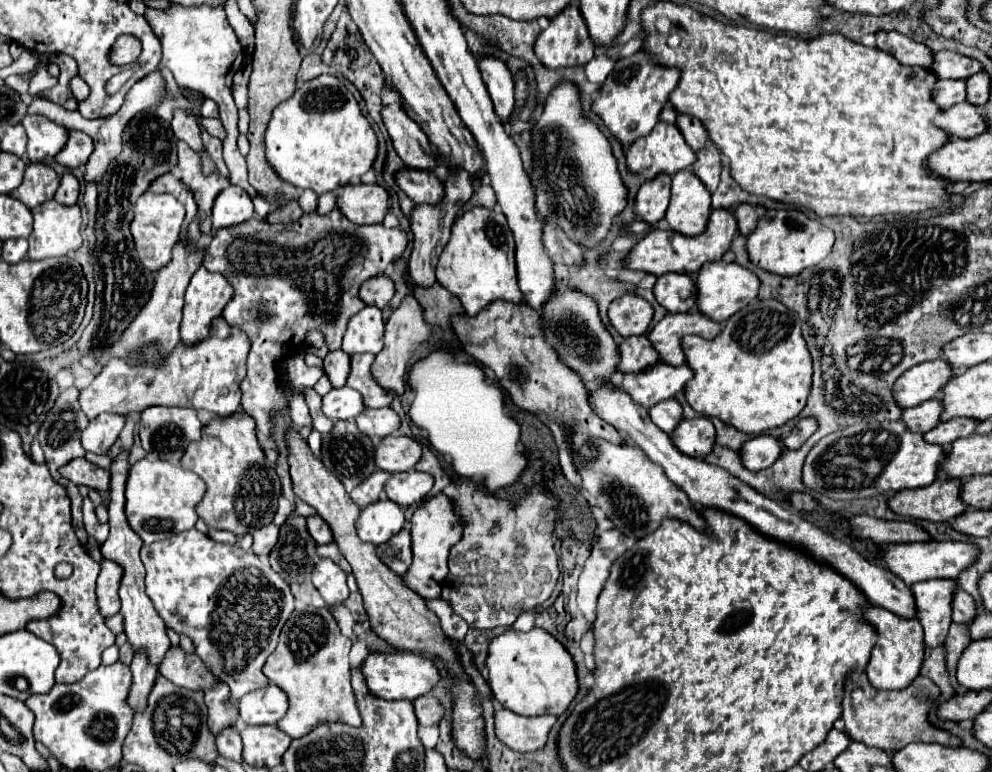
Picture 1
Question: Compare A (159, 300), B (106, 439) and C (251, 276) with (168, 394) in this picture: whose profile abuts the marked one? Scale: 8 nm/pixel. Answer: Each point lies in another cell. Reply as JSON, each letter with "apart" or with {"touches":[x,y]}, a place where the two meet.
{"A":{"touches":[144,345]},"B":{"touches":[109,411]},"C":{"touches":[246,357]}}

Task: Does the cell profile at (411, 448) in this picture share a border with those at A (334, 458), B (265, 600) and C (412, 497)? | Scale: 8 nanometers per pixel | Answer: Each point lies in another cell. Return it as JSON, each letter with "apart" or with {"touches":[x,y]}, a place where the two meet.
{"A":{"touches":[374,459]},"B":"apart","C":{"touches":[404,471]}}

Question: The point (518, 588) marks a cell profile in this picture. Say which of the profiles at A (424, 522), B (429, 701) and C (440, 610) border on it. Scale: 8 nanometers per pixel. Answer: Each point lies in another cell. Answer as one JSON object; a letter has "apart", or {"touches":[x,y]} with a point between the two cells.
{"A":{"touches":[453,545]},"B":"apart","C":{"touches":[455,611]}}

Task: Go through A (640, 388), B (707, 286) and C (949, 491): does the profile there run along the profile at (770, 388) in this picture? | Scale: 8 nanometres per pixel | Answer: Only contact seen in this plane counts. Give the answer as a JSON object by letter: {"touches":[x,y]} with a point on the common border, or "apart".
{"A":{"touches":[693,374]},"B":{"touches":[739,310]},"C":"apart"}

